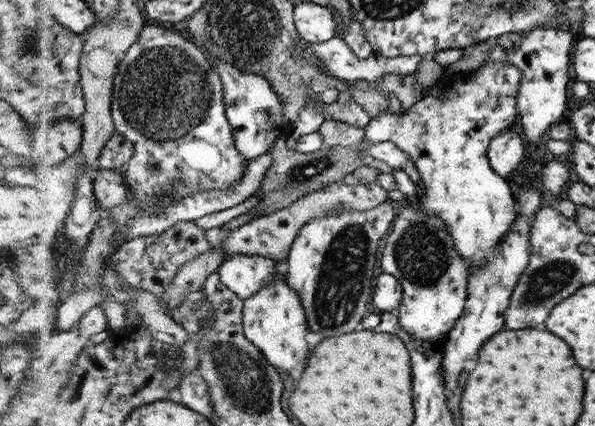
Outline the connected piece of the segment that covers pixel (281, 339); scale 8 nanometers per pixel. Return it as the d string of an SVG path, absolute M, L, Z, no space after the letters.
M278 260L280 274L276 274L276 280L270 282L266 288L256 292L256 296L245 300L245 333L251 341L263 350L266 358L280 371L290 373L296 363L306 357L308 345L306 345L306 315L304 315L303 301L288 281L288 260Z

